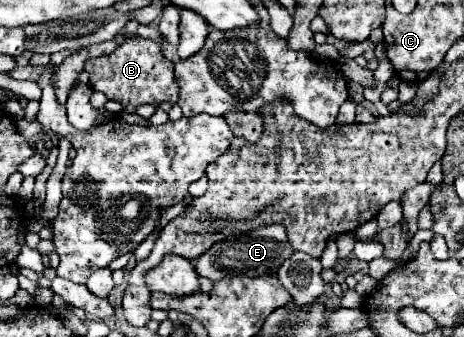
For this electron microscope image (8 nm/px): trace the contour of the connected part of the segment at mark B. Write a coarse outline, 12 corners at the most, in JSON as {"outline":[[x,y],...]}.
{"outline":[[126,36],[90,58],[90,86],[128,108],[176,104],[180,86],[156,40]]}

